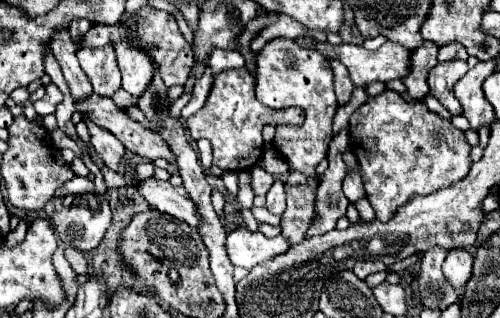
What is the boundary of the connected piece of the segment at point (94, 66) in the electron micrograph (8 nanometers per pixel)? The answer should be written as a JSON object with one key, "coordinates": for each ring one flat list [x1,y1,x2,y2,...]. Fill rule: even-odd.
{"coordinates":[[78,48,76,56,94,88,94,94,112,98,112,94,120,88,120,70,116,66,114,48]]}

